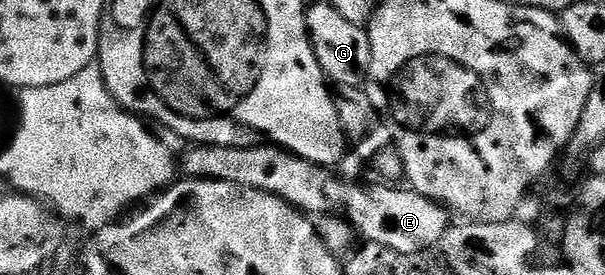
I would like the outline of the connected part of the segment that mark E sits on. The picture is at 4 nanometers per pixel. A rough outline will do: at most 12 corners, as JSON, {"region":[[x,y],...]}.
{"region":[[194,144],[180,172],[343,217],[366,242],[436,250],[450,210],[356,185],[279,145]]}

